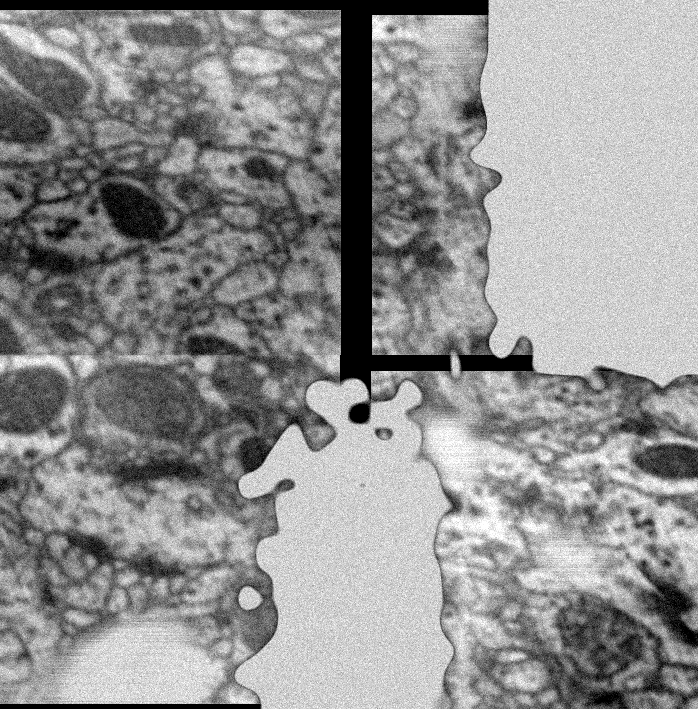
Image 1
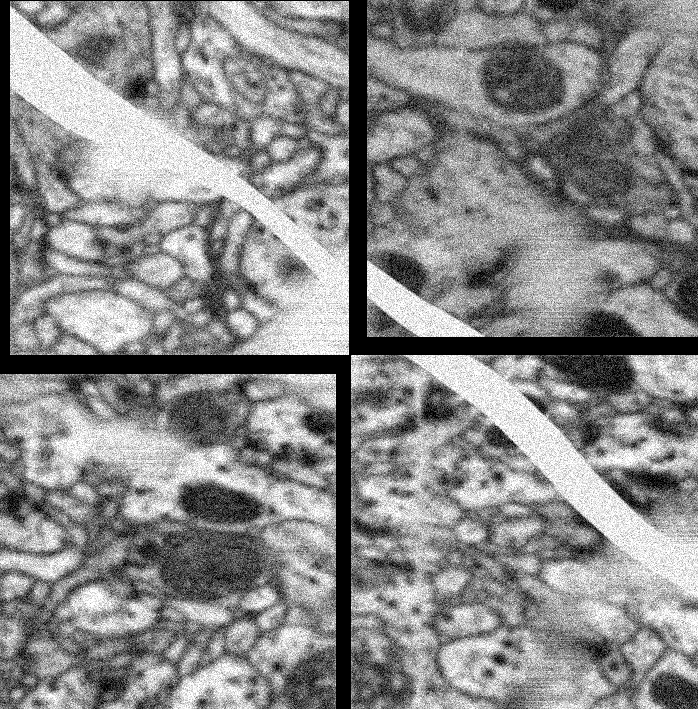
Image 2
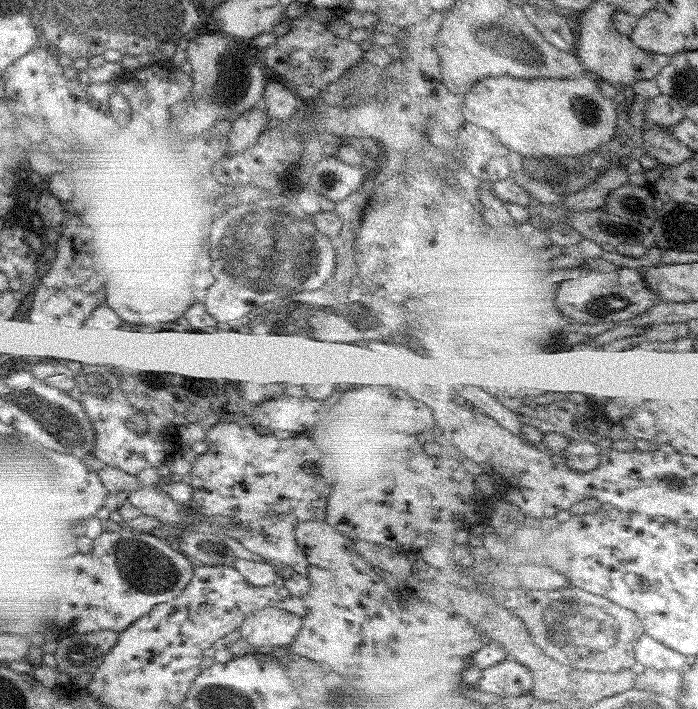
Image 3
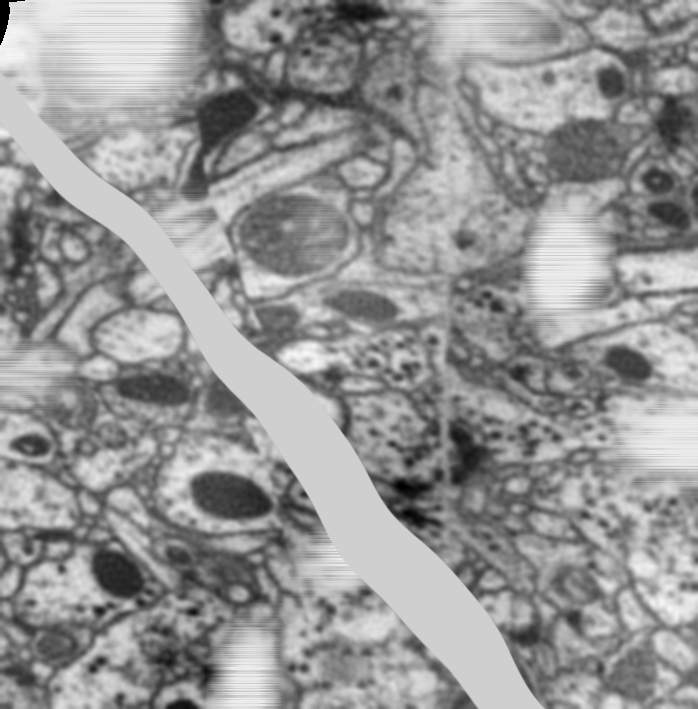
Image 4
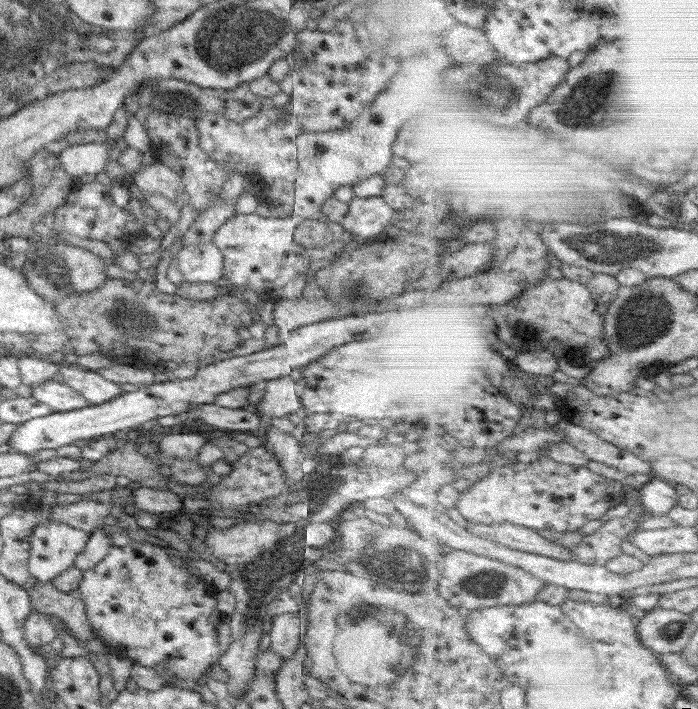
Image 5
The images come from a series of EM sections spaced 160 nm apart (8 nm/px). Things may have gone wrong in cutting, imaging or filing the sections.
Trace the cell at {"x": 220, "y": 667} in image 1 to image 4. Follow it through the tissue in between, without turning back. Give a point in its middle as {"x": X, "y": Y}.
{"x": 129, "y": 336}

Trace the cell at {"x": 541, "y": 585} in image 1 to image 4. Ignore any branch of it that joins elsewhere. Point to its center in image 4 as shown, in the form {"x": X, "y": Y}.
{"x": 551, "y": 525}

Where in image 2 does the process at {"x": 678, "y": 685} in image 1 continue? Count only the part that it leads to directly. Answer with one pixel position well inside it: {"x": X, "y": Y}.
{"x": 611, "y": 621}

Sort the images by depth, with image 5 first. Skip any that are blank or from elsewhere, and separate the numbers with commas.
5, 2, 4, 3, 1

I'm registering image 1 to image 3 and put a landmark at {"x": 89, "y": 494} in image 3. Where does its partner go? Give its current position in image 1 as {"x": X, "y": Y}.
{"x": 77, "y": 145}

